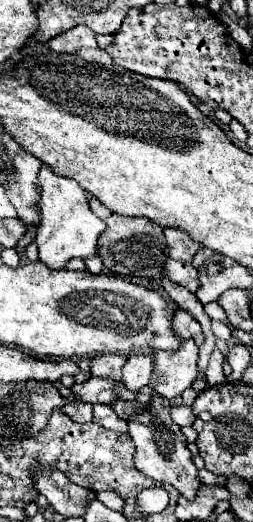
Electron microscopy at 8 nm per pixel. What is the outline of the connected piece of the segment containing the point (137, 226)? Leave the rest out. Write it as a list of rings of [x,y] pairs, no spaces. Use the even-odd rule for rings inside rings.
[[[96,197],[90,199],[90,209],[108,225],[108,229],[98,239],[98,255],[104,261],[104,271],[126,277],[156,277],[164,269],[164,259],[168,259],[168,245],[162,227],[144,217],[124,217],[112,213]]]

